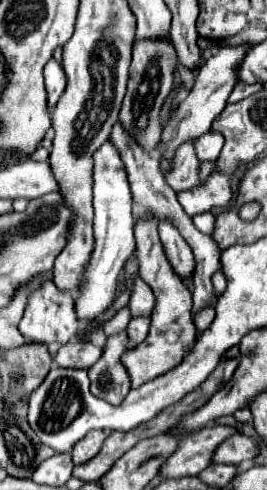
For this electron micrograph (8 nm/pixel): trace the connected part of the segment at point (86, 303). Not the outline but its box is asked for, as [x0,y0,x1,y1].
[75,141,135,321]

